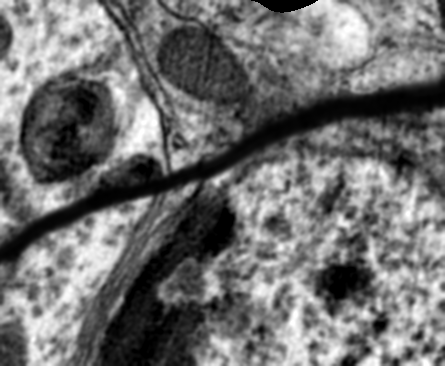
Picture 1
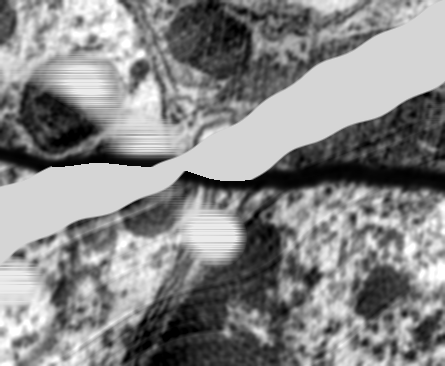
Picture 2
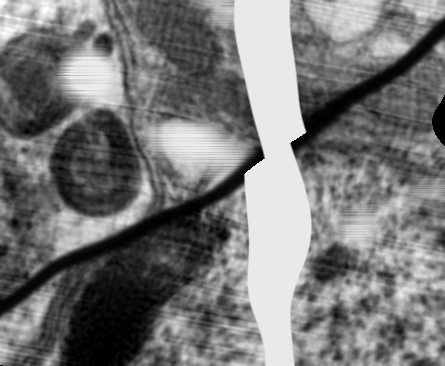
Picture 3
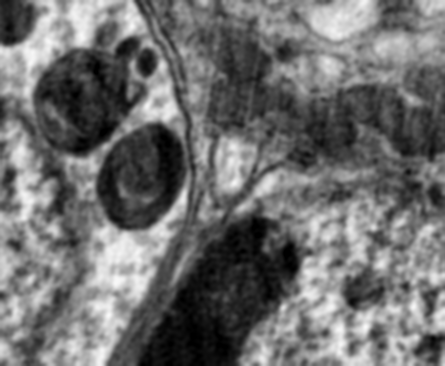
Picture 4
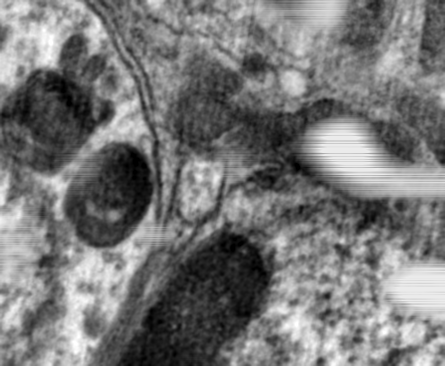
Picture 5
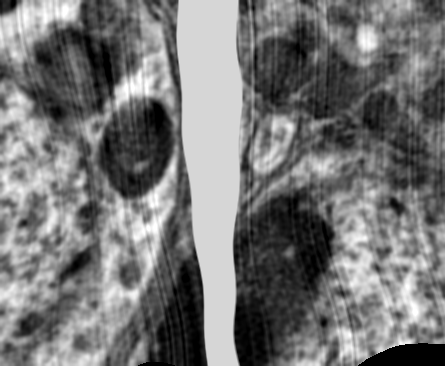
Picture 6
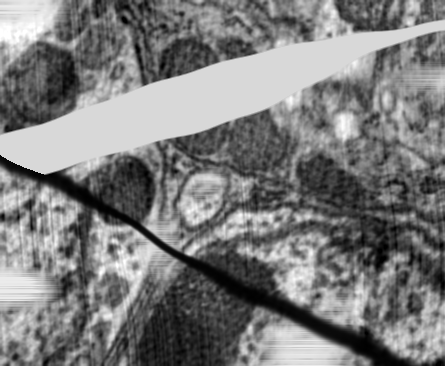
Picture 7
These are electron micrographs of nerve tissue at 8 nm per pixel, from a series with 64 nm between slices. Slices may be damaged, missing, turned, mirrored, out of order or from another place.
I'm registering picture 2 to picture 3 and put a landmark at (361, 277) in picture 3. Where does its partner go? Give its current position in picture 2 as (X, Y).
(415, 302)

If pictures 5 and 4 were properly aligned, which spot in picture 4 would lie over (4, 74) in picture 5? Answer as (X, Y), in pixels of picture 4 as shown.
(39, 55)

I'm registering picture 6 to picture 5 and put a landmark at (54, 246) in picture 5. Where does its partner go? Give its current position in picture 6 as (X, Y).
(90, 196)

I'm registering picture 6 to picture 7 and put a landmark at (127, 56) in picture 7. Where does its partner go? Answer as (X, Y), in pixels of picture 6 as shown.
(160, 53)

